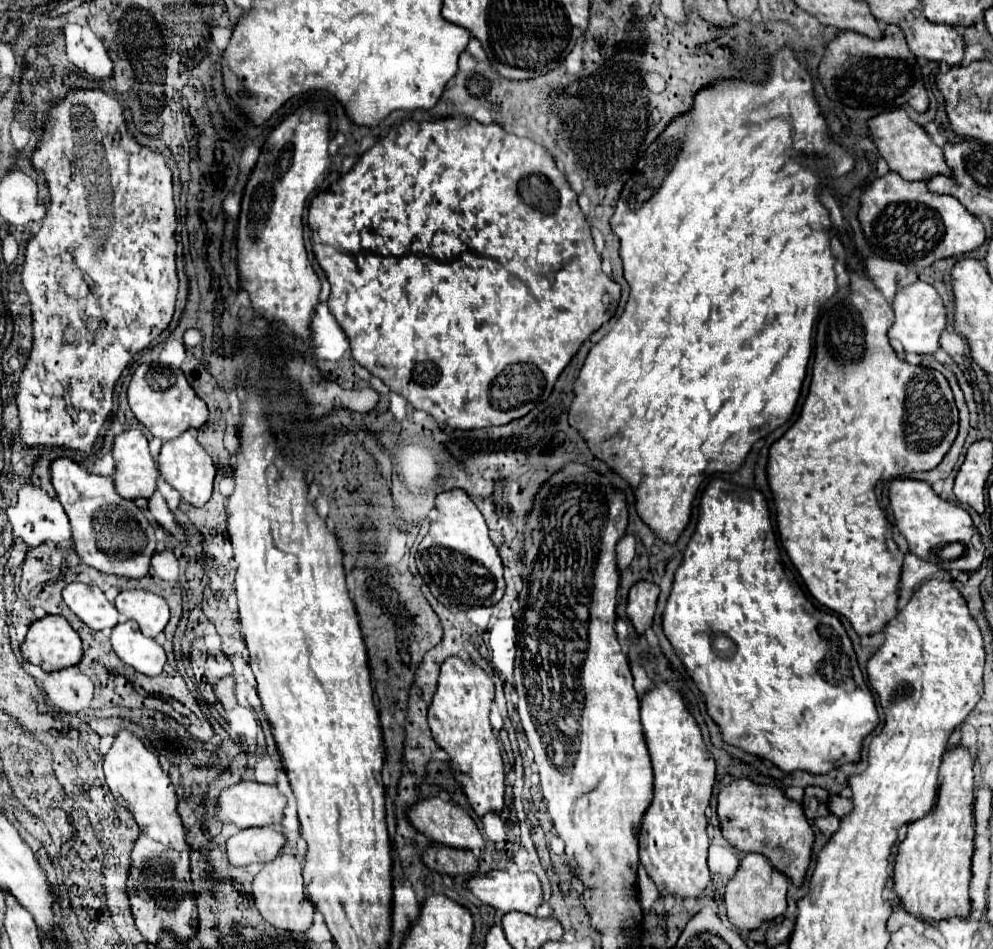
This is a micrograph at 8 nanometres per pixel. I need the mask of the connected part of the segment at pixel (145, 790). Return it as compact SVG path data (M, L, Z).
M122 730L104 756L104 774L116 802L132 812L140 828L140 836L130 854L130 870L126 882L128 896L138 896L138 892L144 892L142 896L150 896L150 900L176 898L178 894L188 894L188 898L194 898L186 828L176 810L178 798L174 786L168 774L160 768L158 756L152 754L142 740Z

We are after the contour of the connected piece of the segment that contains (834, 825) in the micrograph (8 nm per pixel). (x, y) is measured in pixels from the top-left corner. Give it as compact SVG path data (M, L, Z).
M830 814L830 816L826 816L826 818L818 818L816 822L814 822L818 828L820 828L820 832L826 836L826 840L840 828L840 818L838 816L834 816L834 814Z

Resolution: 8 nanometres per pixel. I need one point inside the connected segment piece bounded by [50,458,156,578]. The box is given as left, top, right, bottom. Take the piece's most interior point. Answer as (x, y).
(106, 529)

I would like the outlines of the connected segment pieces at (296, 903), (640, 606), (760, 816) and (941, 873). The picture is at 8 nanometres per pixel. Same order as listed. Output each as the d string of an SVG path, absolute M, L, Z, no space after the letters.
M280 854L276 860L268 862L264 870L254 878L252 884L254 890L254 902L260 910L262 918L280 930L290 932L306 932L312 926L314 906L304 894L304 880L302 880L302 866L300 862L290 854Z
M636 582L630 588L630 596L628 596L628 608L626 608L626 616L630 618L636 634L644 634L654 620L654 612L656 612L656 600L658 600L660 588L654 582Z
M750 780L732 782L718 794L718 820L722 836L740 852L758 852L768 858L774 870L800 886L810 866L814 832L800 804L788 800L778 788L758 786Z
M956 746L944 754L936 806L922 818L908 824L908 834L898 846L894 864L894 892L904 910L920 916L924 922L940 922L946 918L970 916L970 864L974 854L974 762L966 746Z

